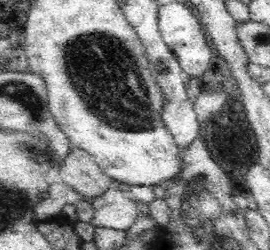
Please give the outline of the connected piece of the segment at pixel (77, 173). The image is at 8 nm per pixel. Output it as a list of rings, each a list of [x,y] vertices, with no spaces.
[[[72,148],[59,167],[59,176],[84,200],[100,197],[113,186],[113,179],[82,149]]]

